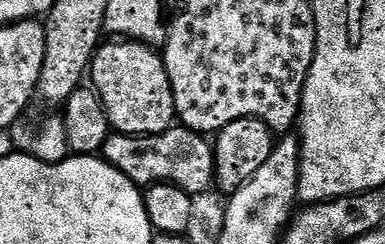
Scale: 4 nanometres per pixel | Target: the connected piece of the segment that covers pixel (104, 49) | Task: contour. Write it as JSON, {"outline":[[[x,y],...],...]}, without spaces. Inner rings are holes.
{"outline":[[[132,40],[105,42],[97,49],[91,65],[91,87],[107,110],[110,129],[122,136],[154,136],[174,127],[177,111],[164,59],[152,47]]]}

